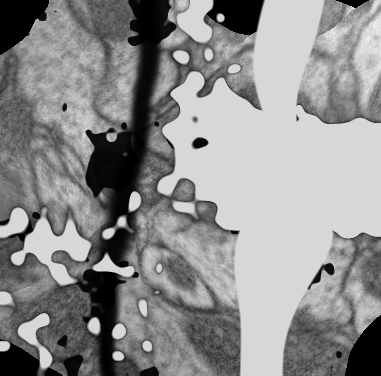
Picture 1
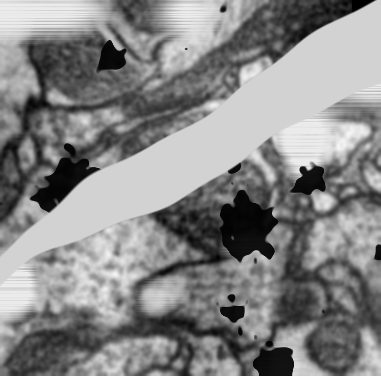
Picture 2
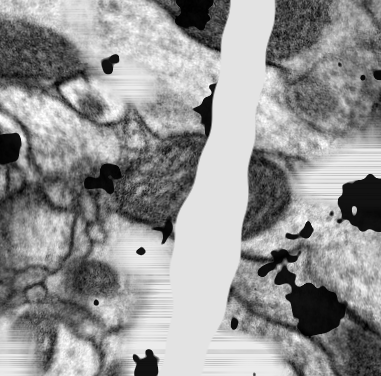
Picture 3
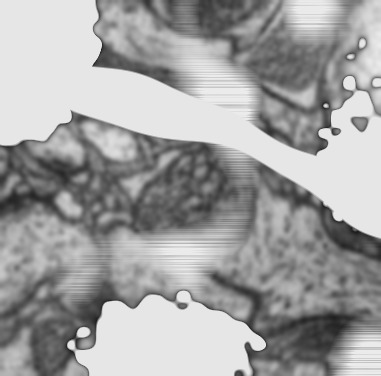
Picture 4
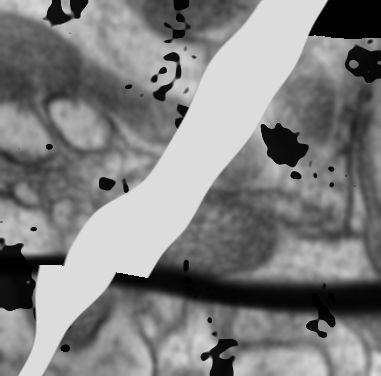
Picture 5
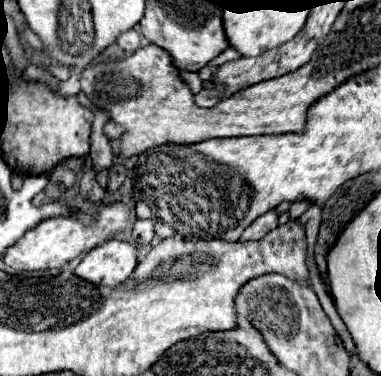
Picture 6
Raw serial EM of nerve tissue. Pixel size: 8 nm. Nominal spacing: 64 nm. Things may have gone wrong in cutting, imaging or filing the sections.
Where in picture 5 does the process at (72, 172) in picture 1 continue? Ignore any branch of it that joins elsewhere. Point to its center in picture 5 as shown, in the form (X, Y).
(292, 212)

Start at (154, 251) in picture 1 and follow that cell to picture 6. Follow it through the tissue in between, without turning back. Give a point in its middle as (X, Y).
(111, 263)

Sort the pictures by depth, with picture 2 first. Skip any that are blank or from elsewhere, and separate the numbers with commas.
2, 4, 5, 6, 3, 1

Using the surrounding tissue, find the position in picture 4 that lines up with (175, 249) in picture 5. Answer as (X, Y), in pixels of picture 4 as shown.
(160, 211)

